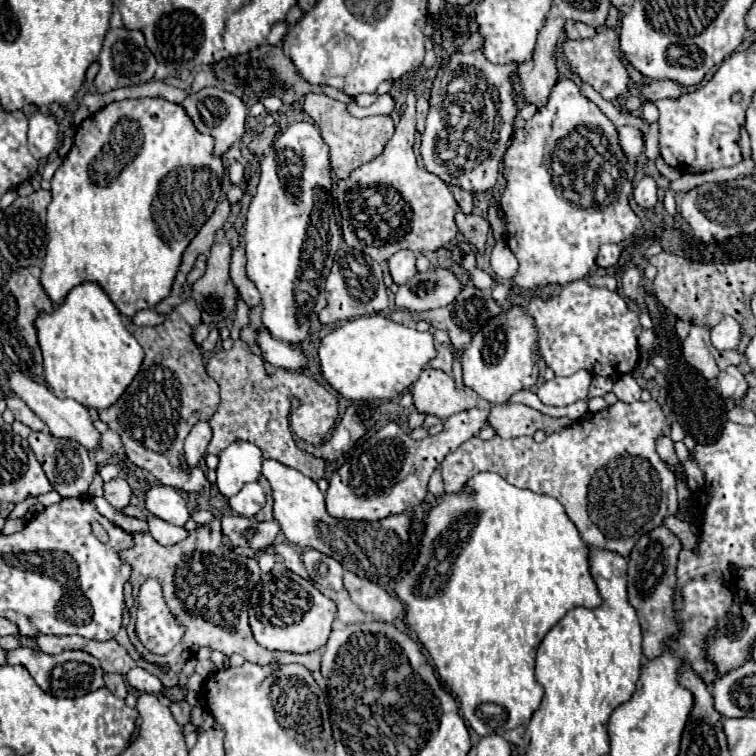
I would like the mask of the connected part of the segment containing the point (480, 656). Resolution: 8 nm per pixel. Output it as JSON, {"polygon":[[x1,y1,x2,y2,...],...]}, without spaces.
{"polygon":[[494,472,476,474,468,482,468,488,476,490,476,496,468,496,468,494,448,496,446,494,444,500,440,500,436,506,430,508,430,512,426,516,426,532,422,538,420,558,412,570,408,570,406,574,400,574,400,578,396,578,396,594,406,606,406,622,416,632,416,636,424,644,424,648,430,652,440,678,454,692,456,700,460,700,460,710,462,710,464,718,468,720,468,724,472,726,472,730,478,736,490,736,490,734,504,734,508,730,514,730,516,726,522,726,532,718,532,712,536,712,536,708,540,708,540,700,544,698,544,688,540,688,540,684,536,684,536,676,534,676,534,658,536,658,536,648,540,646,540,640,544,640,548,630,552,626,556,626,566,616,566,612,570,612,572,608,578,608,578,606,598,608,602,604,602,596,596,588,594,576,590,574,590,548,580,538,578,528,572,524,572,520,564,512,564,506,556,498,542,496,542,494,536,494,530,490,520,490,520,488,508,484,502,476,498,476]]}

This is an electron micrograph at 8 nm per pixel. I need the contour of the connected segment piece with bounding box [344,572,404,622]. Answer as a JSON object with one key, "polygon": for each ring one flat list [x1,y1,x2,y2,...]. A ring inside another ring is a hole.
{"polygon":[[354,572,344,574,344,588,350,592,352,602,362,612,372,614,378,622,394,622,396,618,404,616,404,606,396,596,370,580,356,576]]}

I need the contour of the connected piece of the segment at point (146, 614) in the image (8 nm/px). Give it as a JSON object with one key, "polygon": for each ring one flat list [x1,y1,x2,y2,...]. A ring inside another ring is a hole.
{"polygon":[[148,578,138,594,136,636,152,654,168,654,184,636,186,628,172,616,156,578]]}

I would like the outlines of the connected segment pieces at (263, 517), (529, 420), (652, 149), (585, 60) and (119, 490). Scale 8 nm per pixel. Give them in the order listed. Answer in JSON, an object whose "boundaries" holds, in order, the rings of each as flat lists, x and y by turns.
{"boundaries":[[[260,480,260,486,262,486,264,492,266,492,266,504,264,504,264,508,256,514,256,520,258,520,258,522,268,522,268,520,274,518,274,516,272,516,272,506,274,506,274,500,272,500,272,488,270,488,270,484,268,484,266,480]],[[506,404,490,408,488,424,500,438,518,438,518,436,532,436,536,430,552,434,570,426,572,420,548,418,542,412,528,408,526,404]],[[650,124,650,132,646,134,644,140,644,154,648,160,656,160,660,156,658,150,658,124]],[[602,28,598,30,598,34,594,38,588,40,566,40,562,42,562,54,564,60,568,62,568,68,572,74,580,76,584,82,588,82,604,100,612,102,616,100,620,94,624,94,628,90,630,78,626,72,626,66,622,64,620,56,618,56,618,36,614,30]],[[114,478,110,482,104,484,104,498,118,510,126,508,130,504,130,498,132,498,132,490,128,486,128,482,124,478]]]}

